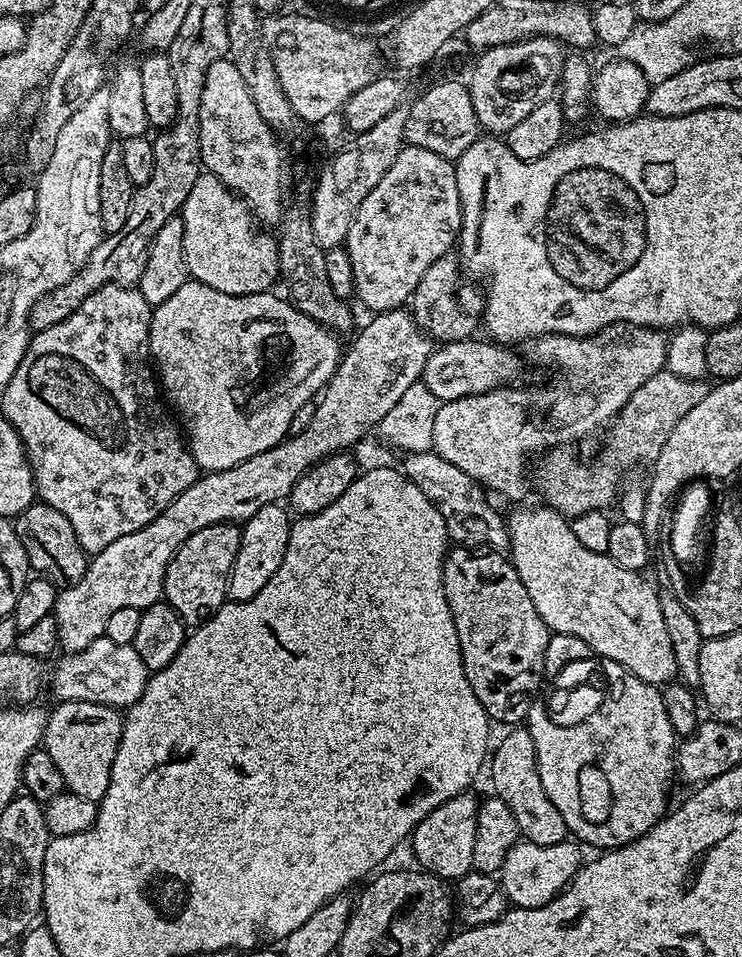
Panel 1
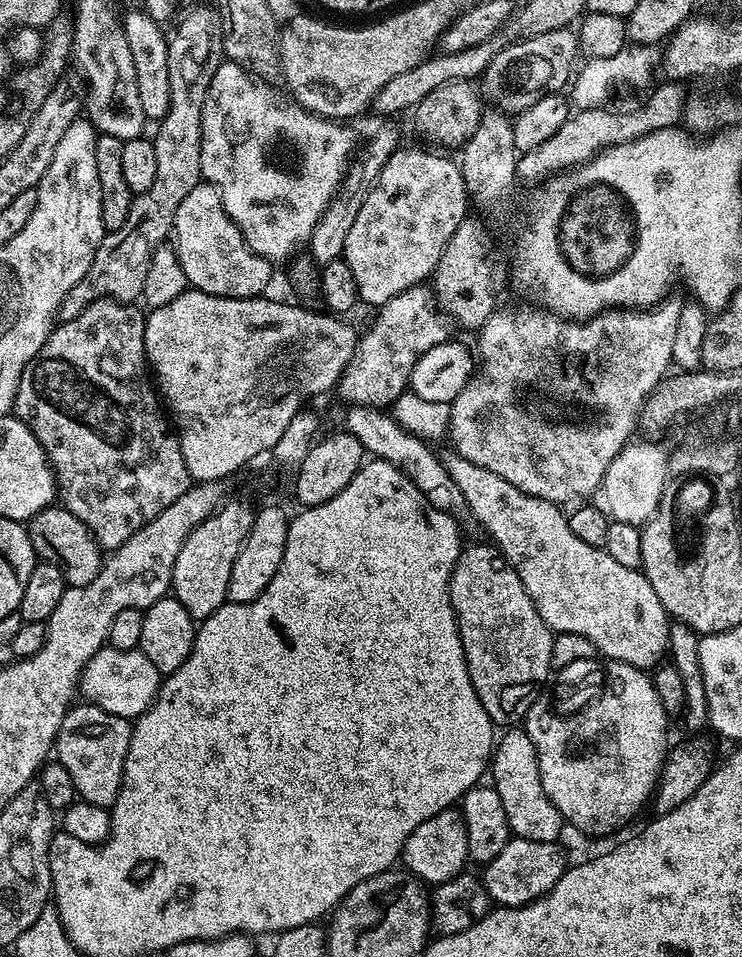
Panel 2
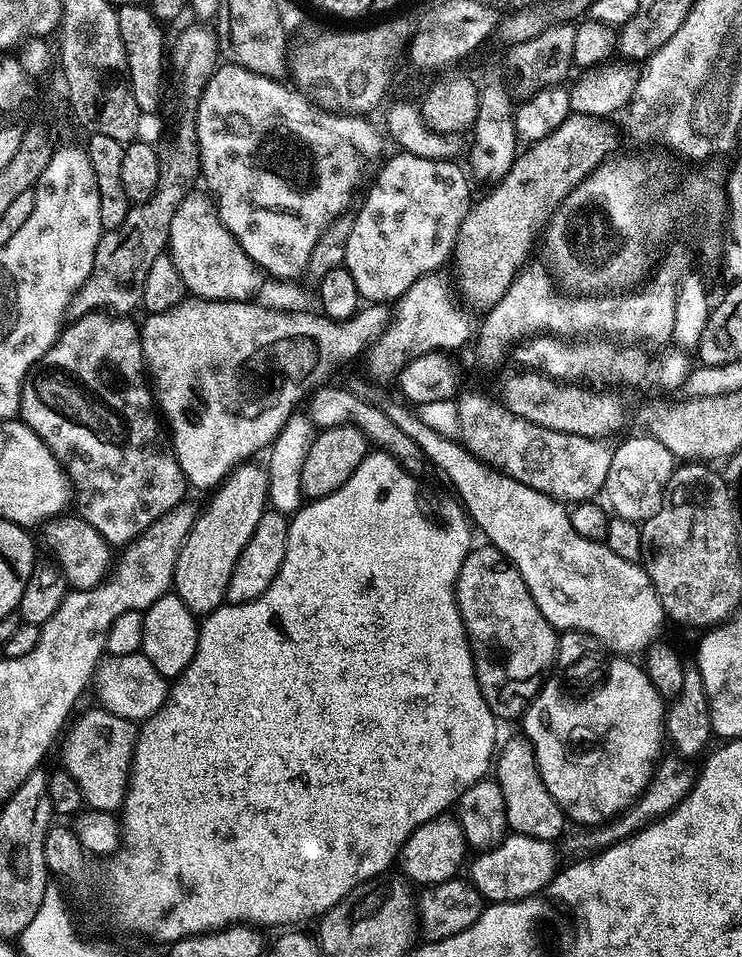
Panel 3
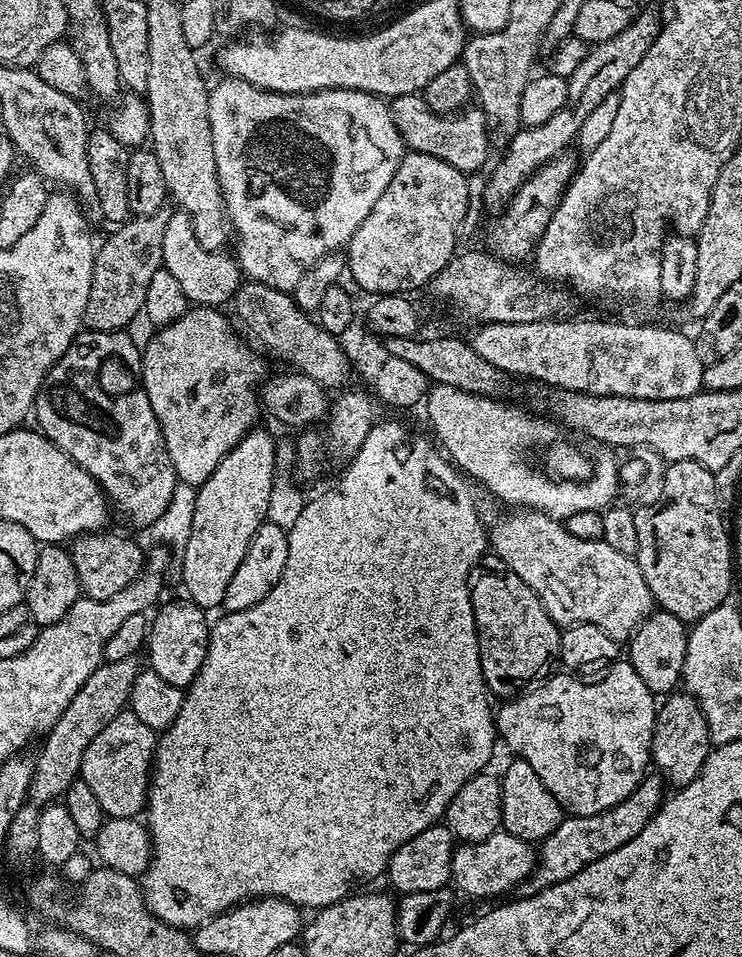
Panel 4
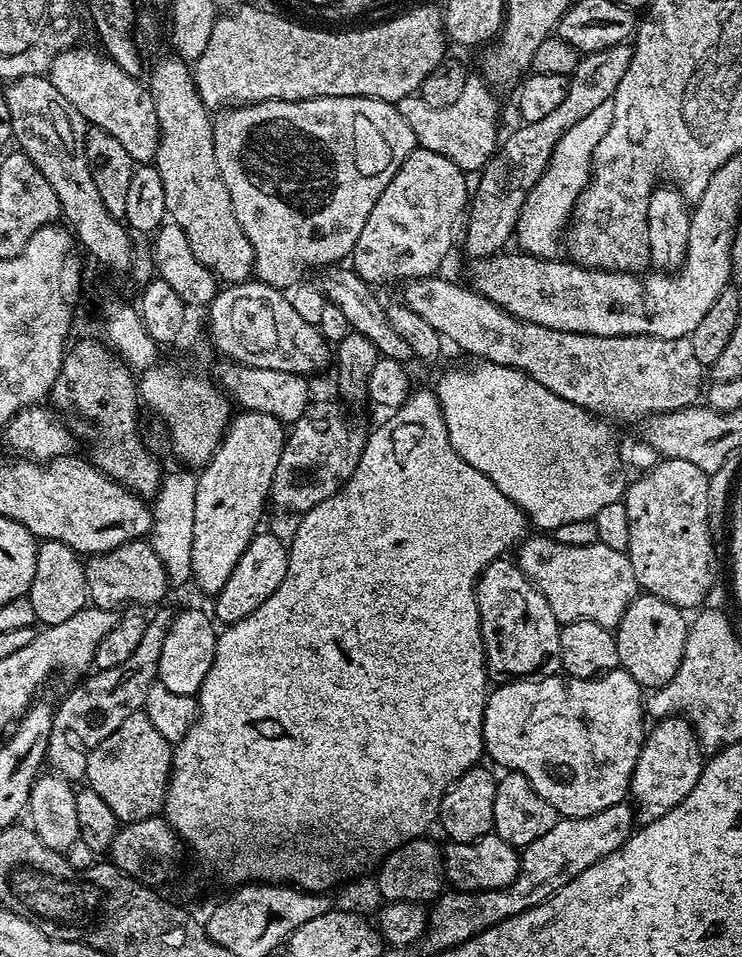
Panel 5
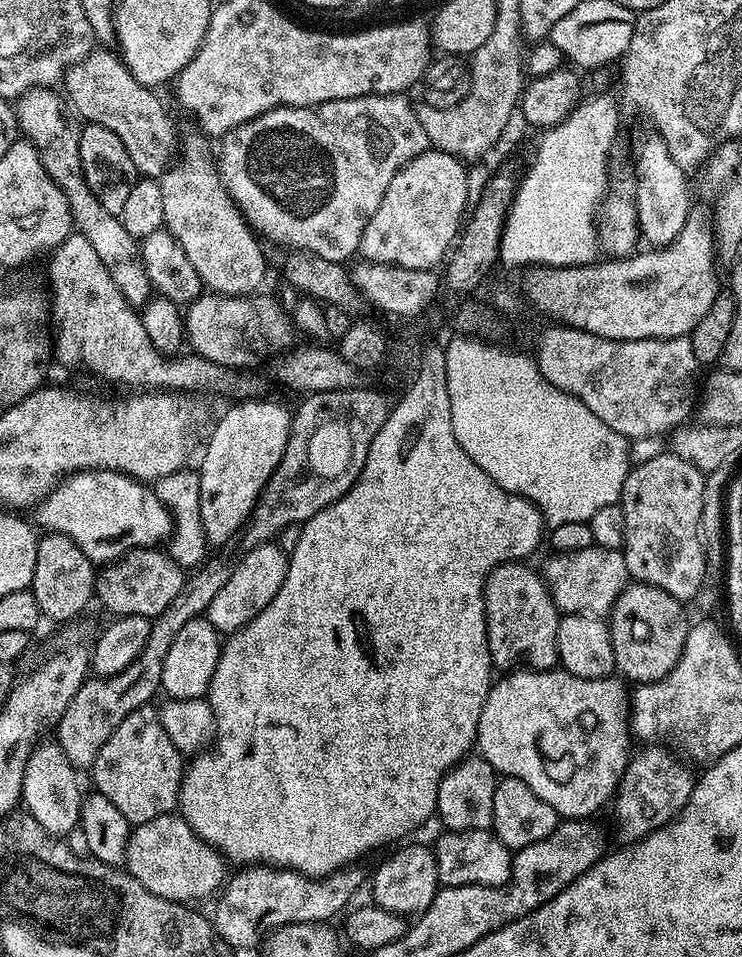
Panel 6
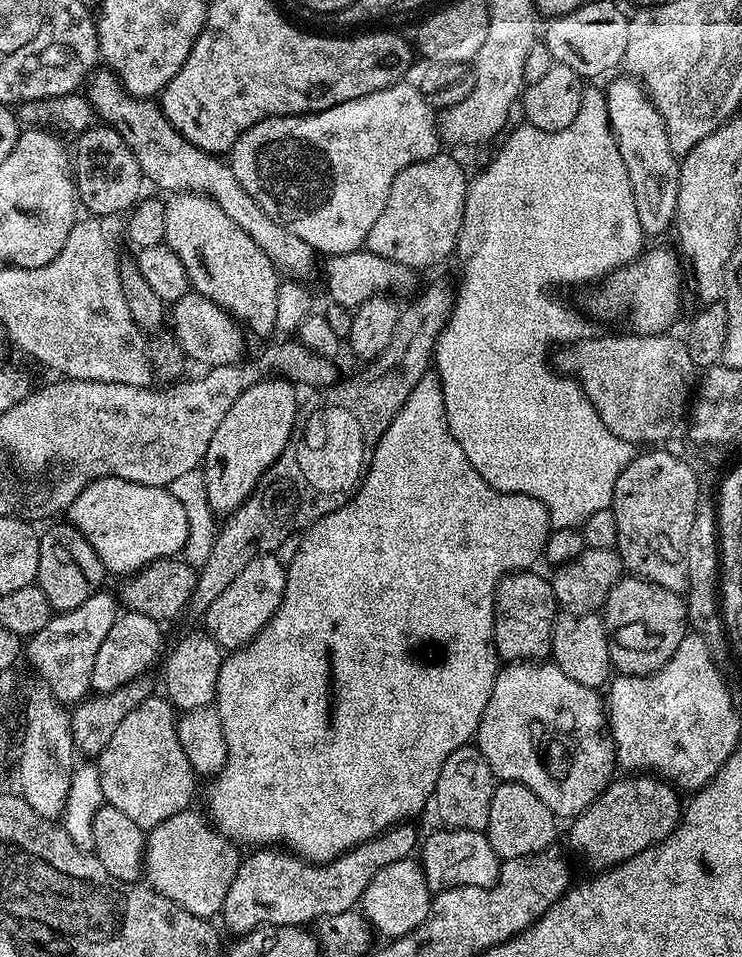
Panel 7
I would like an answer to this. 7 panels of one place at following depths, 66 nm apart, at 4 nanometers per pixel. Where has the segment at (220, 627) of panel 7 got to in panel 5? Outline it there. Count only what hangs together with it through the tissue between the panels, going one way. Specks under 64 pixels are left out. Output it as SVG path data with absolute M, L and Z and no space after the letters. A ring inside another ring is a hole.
M270 530L257 531L246 546L242 558L238 558L238 566L234 566L234 574L226 578L226 586L214 597L216 612L214 616L221 625L227 626L246 618L246 614L254 614L278 586L282 586L282 578L286 578L288 565L288 545L284 544Z

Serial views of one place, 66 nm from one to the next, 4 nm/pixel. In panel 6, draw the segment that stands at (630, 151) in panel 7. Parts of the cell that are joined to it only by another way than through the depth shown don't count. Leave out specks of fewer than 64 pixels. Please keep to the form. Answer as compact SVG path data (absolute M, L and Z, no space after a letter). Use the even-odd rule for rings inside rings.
M645 128L634 138L632 156L636 174L636 223L639 226L641 239L649 247L664 247L672 244L674 238L682 232L692 202L688 198L687 173L671 158L666 144L659 133Z

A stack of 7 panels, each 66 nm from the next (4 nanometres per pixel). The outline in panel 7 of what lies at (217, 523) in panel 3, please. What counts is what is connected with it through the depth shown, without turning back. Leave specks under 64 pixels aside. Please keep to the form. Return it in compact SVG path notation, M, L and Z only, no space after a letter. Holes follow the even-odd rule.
M283 378L259 380L250 390L242 390L222 418L214 438L204 455L202 471L206 482L206 498L210 498L210 510L220 518L227 518L246 502L258 482L270 470L273 462L284 452L288 439L296 425L298 400L297 385Z

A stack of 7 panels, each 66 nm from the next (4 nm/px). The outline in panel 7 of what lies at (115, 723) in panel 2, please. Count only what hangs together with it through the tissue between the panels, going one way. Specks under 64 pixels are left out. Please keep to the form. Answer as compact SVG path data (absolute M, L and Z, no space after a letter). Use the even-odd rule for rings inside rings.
M153 694L146 698L122 722L118 730L110 734L110 742L100 751L95 761L98 770L98 778L102 782L102 794L104 803L114 806L114 810L122 810L138 826L150 830L168 818L174 818L183 808L193 803L192 795L196 792L198 777L196 771L190 766L190 758L186 758L186 750L182 750L182 742L178 742L178 730L176 721L178 719L177 709L173 708L172 701L163 695Z

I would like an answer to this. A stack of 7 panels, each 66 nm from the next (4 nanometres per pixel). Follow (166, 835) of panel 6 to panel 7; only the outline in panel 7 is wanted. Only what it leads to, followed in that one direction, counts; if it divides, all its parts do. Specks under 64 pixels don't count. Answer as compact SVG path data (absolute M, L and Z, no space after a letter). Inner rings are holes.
M183 808L174 818L168 818L147 833L144 841L146 880L154 891L190 910L190 914L212 918L223 909L226 892L238 874L242 852L229 836L218 831L203 811L194 809Z

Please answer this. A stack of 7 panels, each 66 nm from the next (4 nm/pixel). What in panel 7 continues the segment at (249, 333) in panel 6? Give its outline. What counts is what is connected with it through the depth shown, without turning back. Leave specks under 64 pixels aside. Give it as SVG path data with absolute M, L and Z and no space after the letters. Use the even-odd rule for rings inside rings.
M189 290L182 298L171 301L170 332L180 344L185 357L189 361L197 360L198 363L204 364L205 369L239 364L245 359L245 329L232 315L210 302L210 298L200 296L195 290Z

